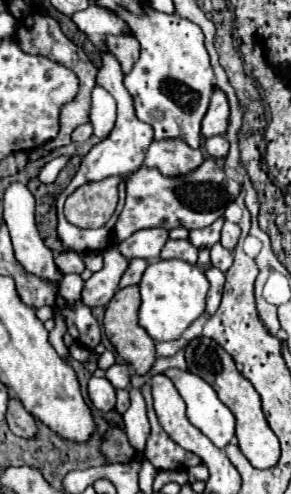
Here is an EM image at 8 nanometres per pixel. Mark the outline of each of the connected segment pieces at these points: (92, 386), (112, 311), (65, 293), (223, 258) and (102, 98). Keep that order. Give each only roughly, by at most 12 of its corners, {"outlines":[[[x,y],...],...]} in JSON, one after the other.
{"outlines":[[[92,376],[88,398],[100,412],[116,404],[116,390],[106,378]],[[138,286],[106,308],[104,332],[138,376],[154,360],[154,340],[138,326]],[[64,274],[60,296],[66,306],[80,298],[84,280],[78,274]],[[222,244],[210,248],[214,268],[226,272],[232,266],[232,252]],[[102,88],[92,92],[90,122],[106,138],[116,122],[116,100]]]}

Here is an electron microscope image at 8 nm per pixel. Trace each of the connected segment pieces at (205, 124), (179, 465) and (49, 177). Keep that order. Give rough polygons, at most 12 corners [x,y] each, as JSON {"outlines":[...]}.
{"outlines":[[[214,90],[202,120],[202,136],[224,134],[228,100]],[[144,384],[156,470],[186,470],[200,458],[182,450],[162,430],[153,408],[150,384]],[[58,156],[42,168],[40,180],[52,182],[70,156]]]}

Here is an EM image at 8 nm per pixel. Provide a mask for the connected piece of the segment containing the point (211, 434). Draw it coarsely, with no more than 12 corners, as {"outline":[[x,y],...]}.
{"outline":[[164,372],[188,420],[218,448],[234,438],[234,414],[192,372]]}

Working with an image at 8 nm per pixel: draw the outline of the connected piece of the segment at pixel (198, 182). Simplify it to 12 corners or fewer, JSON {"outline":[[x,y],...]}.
{"outline":[[212,158],[182,176],[126,176],[116,242],[206,228],[240,184]]}

